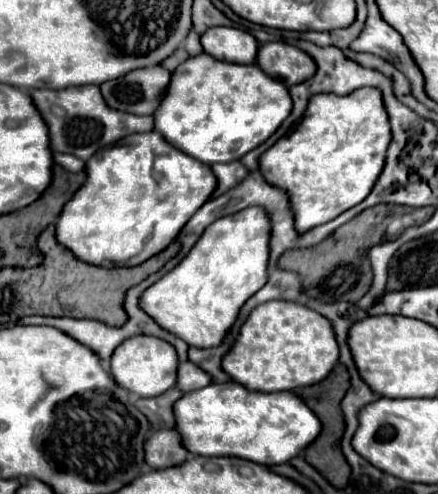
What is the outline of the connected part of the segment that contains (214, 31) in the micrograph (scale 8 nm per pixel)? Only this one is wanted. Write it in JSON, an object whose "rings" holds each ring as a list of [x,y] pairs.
{"rings":[[[225,26],[205,30],[205,34],[201,34],[201,46],[209,56],[237,64],[247,64],[251,60],[255,62],[259,50],[259,42],[249,32]]]}

